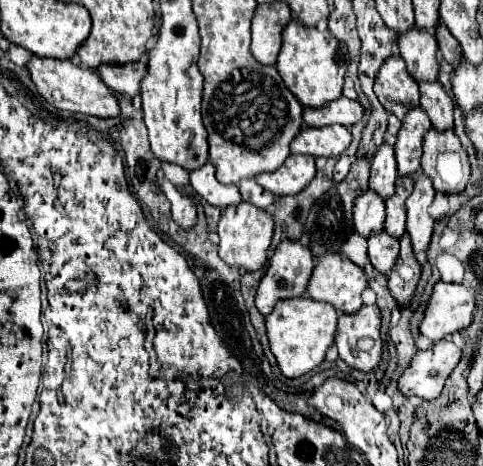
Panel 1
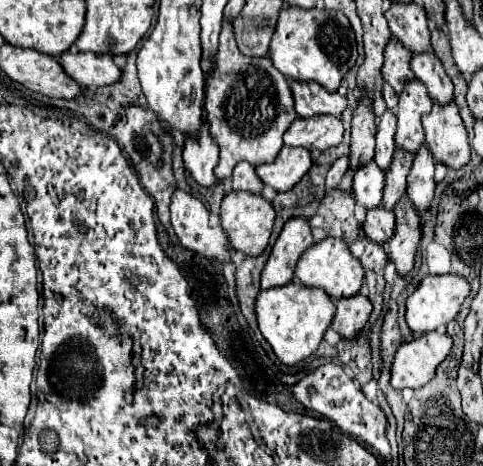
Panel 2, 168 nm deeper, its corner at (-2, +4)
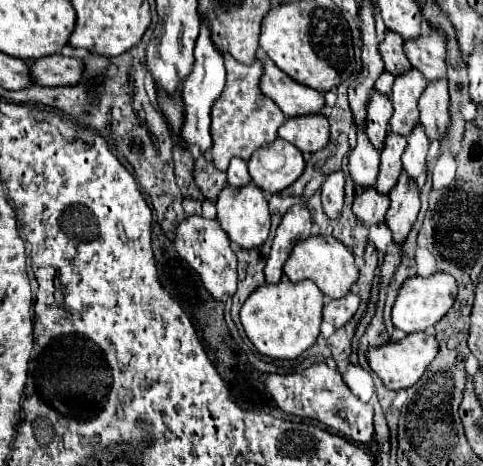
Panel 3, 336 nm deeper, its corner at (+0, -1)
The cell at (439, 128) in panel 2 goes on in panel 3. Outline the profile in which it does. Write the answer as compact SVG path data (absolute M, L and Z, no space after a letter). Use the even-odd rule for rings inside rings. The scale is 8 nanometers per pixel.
M447 80L429 84L421 98L419 98L419 112L421 124L425 126L425 134L429 138L445 138L447 124L449 124L449 94L447 94Z

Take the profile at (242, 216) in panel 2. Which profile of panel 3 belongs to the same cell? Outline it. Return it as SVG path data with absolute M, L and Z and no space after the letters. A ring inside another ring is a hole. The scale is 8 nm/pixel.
M245 184L241 188L225 186L217 198L217 220L221 228L227 232L227 236L239 246L239 248L257 248L261 246L269 236L269 208L265 194L253 184Z

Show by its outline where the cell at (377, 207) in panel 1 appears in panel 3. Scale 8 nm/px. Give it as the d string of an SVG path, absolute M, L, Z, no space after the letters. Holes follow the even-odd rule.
M363 128L357 130L357 144L349 152L349 172L357 190L373 186L379 174L379 152Z

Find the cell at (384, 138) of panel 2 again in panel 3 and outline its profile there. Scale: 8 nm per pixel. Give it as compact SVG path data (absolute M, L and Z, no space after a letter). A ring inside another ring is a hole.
M373 92L369 102L367 102L367 118L365 118L365 132L369 136L369 140L373 142L373 146L377 150L383 148L385 136L389 132L389 116L391 116L393 108L391 102L385 94L381 92Z

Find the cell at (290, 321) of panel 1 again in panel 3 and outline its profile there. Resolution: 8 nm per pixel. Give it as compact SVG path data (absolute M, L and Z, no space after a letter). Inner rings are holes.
M289 280L265 284L259 286L259 290L253 290L253 294L241 306L241 324L247 338L261 354L279 360L291 360L315 344L323 314L323 298L325 296L311 280L303 280L297 284Z

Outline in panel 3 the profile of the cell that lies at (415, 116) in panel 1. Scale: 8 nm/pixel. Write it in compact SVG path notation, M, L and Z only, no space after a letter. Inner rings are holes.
M411 68L405 74L395 76L395 84L391 90L393 114L389 120L389 126L395 134L407 136L413 130L413 126L419 122L417 100L425 90L425 86L427 86L425 76L419 70Z

